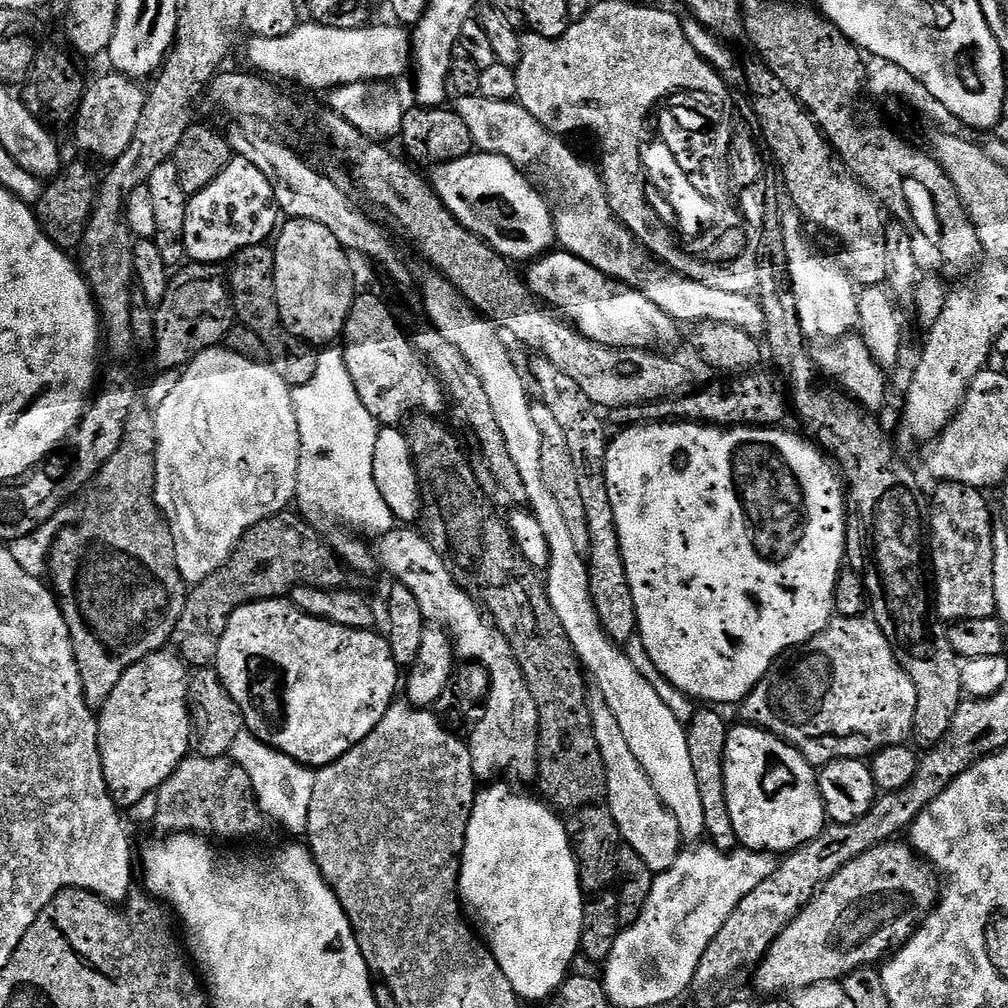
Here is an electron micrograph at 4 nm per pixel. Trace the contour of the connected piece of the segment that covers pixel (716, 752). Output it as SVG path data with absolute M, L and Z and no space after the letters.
M714 708L697 709L691 721L687 723L686 734L690 764L694 771L694 778L696 785L698 785L698 794L703 808L705 833L712 836L711 841L714 847L728 853L737 847L738 841L732 833L728 807L724 802L723 759L728 724L717 712L719 711Z

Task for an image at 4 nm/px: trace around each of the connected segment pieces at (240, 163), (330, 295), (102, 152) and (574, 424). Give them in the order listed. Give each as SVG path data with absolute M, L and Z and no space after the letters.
M233 158L222 170L222 174L218 174L218 178L210 182L210 186L195 193L187 201L182 247L184 246L189 258L197 265L219 265L220 260L231 261L232 257L244 248L263 245L264 239L272 231L272 235L277 231L276 216L278 217L278 209L273 201L272 187L266 174L262 174L262 170L258 170L258 166L254 166L246 158Z
M289 219L287 223L278 232L280 238L277 248L274 248L276 273L273 273L270 281L281 321L296 325L294 335L297 340L313 346L331 345L335 341L332 339L345 331L347 318L352 312L352 301L358 295L358 285L353 279L348 261L349 253L340 245L338 238L334 238L334 234L330 234L330 230L318 222Z
M117 72L109 73L96 79L93 83L90 82L85 87L85 92L82 95L82 101L79 104L73 123L73 126L75 125L74 140L77 146L88 154L97 154L98 157L106 160L105 162L115 161L127 150L140 120L140 114L144 110L147 97L147 91L145 87L142 88L139 85L141 84L139 81Z
M516 348L509 353L512 365L517 370L524 370L529 387L538 391L541 403L552 411L560 427L566 434L567 452L572 458L573 468L576 474L577 488L582 489L588 477L604 484L605 455L608 452L608 433L606 434L606 421L612 416L611 409L604 406L595 406L578 389L578 384L572 378L563 374L552 363L546 362L537 356L529 356L527 351Z

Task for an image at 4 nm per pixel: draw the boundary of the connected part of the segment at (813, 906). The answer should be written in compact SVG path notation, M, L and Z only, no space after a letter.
M896 843L874 845L861 856L846 862L846 866L842 866L826 883L820 885L816 895L780 931L755 969L757 986L768 992L764 994L791 994L797 988L814 986L823 980L840 982L856 968L875 965L876 960L883 961L893 949L912 937L913 932L936 907L938 880L933 869L907 843Z

